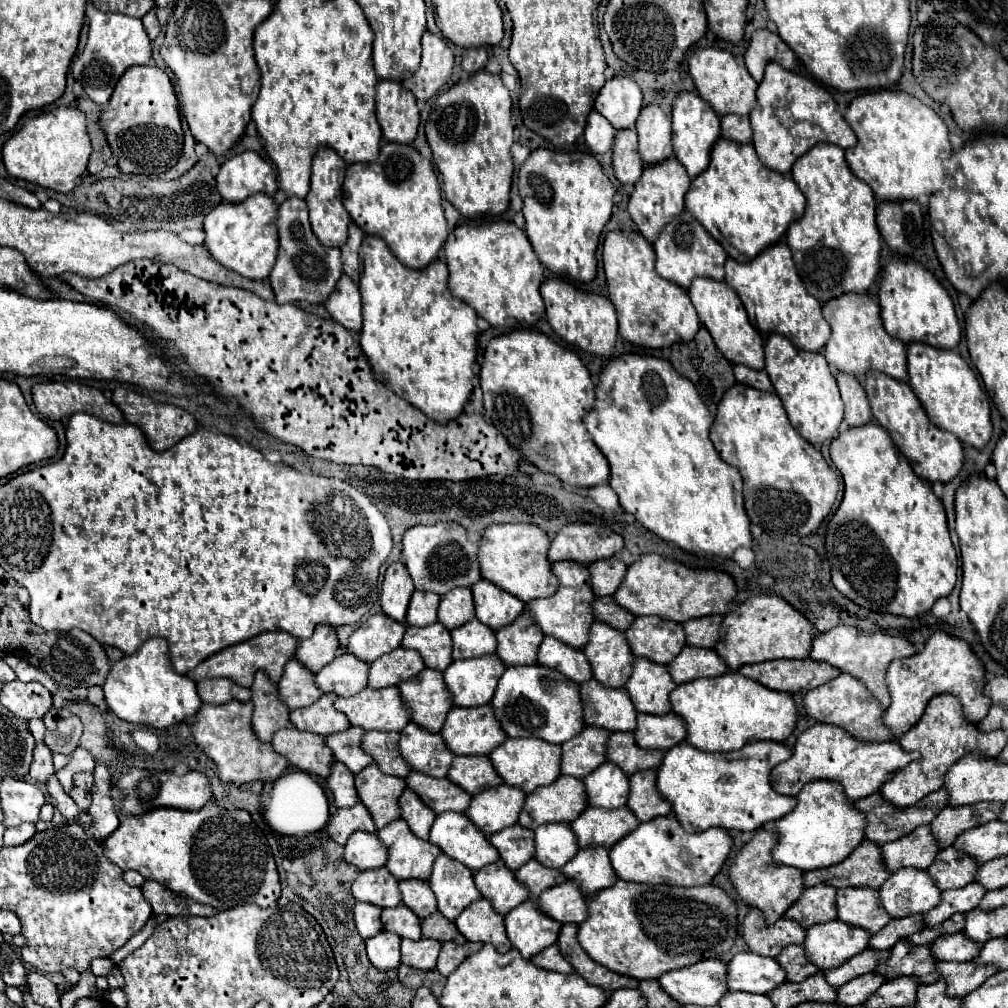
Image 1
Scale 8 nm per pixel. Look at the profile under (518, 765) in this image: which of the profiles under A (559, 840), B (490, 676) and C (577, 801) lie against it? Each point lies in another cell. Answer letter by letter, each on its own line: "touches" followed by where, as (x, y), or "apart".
A: apart
B: apart
C: touches (544, 785)

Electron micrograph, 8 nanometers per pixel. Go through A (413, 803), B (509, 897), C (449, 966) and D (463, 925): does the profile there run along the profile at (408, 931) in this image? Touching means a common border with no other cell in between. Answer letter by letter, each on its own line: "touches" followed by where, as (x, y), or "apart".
A: apart
B: apart
C: apart
D: apart

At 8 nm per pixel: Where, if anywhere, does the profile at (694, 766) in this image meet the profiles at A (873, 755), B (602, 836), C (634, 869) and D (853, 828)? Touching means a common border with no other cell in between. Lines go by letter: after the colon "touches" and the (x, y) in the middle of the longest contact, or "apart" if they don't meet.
A: touches (771, 782)
B: apart
C: touches (698, 831)
D: touches (787, 813)

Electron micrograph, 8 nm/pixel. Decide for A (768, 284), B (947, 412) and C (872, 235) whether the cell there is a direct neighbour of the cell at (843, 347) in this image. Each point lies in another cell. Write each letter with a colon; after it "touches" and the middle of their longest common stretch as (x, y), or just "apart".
A: touches (827, 323)
B: touches (906, 363)
C: touches (844, 293)

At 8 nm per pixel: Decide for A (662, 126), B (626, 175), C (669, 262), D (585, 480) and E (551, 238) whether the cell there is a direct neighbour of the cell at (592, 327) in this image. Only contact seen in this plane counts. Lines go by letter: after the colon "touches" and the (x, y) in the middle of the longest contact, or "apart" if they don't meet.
A: apart
B: apart
C: apart
D: touches (569, 345)
E: touches (564, 278)

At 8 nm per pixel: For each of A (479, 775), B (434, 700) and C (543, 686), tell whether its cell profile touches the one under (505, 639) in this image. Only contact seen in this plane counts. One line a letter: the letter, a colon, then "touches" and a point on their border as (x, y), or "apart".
A: apart
B: apart
C: touches (521, 664)

